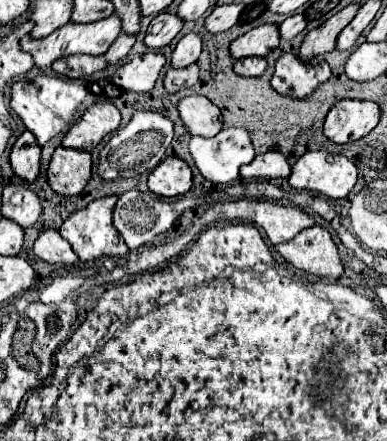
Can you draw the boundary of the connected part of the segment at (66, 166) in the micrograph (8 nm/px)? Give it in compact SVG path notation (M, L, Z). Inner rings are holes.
M59 146L47 166L47 182L61 196L77 196L91 178L91 154Z

